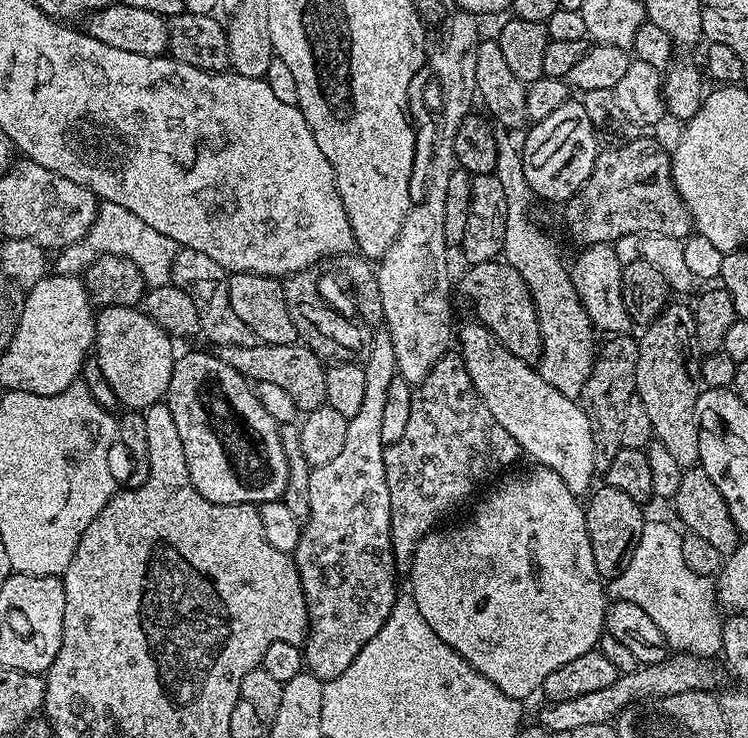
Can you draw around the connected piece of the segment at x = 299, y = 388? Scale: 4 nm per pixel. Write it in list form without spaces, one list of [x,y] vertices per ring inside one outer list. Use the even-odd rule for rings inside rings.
[[[257,342],[249,348],[226,346],[220,348],[218,355],[226,366],[238,370],[249,381],[261,384],[277,384],[294,398],[297,409],[307,414],[322,406],[327,401],[326,396],[326,364],[319,356],[299,342],[294,344],[262,344]]]

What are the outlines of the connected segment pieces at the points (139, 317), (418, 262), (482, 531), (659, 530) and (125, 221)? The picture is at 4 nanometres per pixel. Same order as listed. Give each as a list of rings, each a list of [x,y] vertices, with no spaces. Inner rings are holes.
[[[114,306],[100,308],[97,311],[94,345],[94,360],[98,362],[98,368],[110,386],[121,407],[131,411],[145,411],[149,406],[159,403],[168,392],[170,375],[173,373],[173,362],[176,357],[173,337],[165,334],[154,321],[136,306]]]
[[[433,129],[430,138],[430,154],[418,152],[415,164],[423,168],[422,174],[422,200],[413,205],[403,220],[402,230],[398,237],[391,243],[390,249],[381,256],[376,271],[378,290],[382,297],[382,308],[385,329],[391,334],[394,347],[394,356],[397,373],[406,379],[410,385],[415,386],[424,380],[437,361],[447,353],[450,342],[450,280],[446,268],[446,252],[448,245],[444,234],[444,218],[446,214],[446,193],[450,176],[456,169],[454,145],[444,144],[440,140],[440,131]]]
[[[532,466],[529,472],[520,472],[509,480],[504,480],[476,509],[472,517],[461,528],[448,528],[445,532],[433,530],[424,536],[419,542],[412,555],[412,588],[410,595],[418,606],[422,618],[426,618],[426,626],[446,642],[457,652],[470,666],[474,666],[476,672],[481,672],[502,694],[512,696],[521,702],[527,701],[527,696],[532,696],[543,689],[546,678],[558,670],[558,666],[566,666],[566,662],[574,662],[574,658],[582,658],[582,654],[593,651],[599,645],[601,636],[605,635],[604,613],[606,611],[605,581],[598,574],[594,566],[594,550],[590,546],[590,534],[586,530],[586,518],[584,517],[585,505],[554,474],[552,468]]]
[[[645,519],[634,558],[630,558],[630,566],[622,574],[611,577],[610,592],[617,600],[642,606],[654,618],[654,626],[662,630],[669,649],[691,650],[706,657],[720,652],[722,616],[719,616],[716,586],[713,577],[694,574],[686,566],[686,558],[682,558],[684,536],[676,528],[664,520]]]
[[[101,203],[91,232],[78,242],[59,249],[51,261],[50,268],[57,276],[80,276],[97,256],[121,256],[134,262],[134,266],[142,270],[142,278],[148,288],[157,288],[171,281],[177,251],[178,246],[170,237],[154,230],[154,226],[149,226],[147,222],[142,222],[138,214],[130,214],[126,206]]]

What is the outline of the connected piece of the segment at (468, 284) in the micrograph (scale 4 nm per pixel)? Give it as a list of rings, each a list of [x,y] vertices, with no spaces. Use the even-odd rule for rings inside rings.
[[[499,259],[473,264],[464,276],[464,288],[476,303],[475,319],[495,334],[515,356],[529,362],[539,361],[543,338],[540,336],[539,314],[522,275]]]

